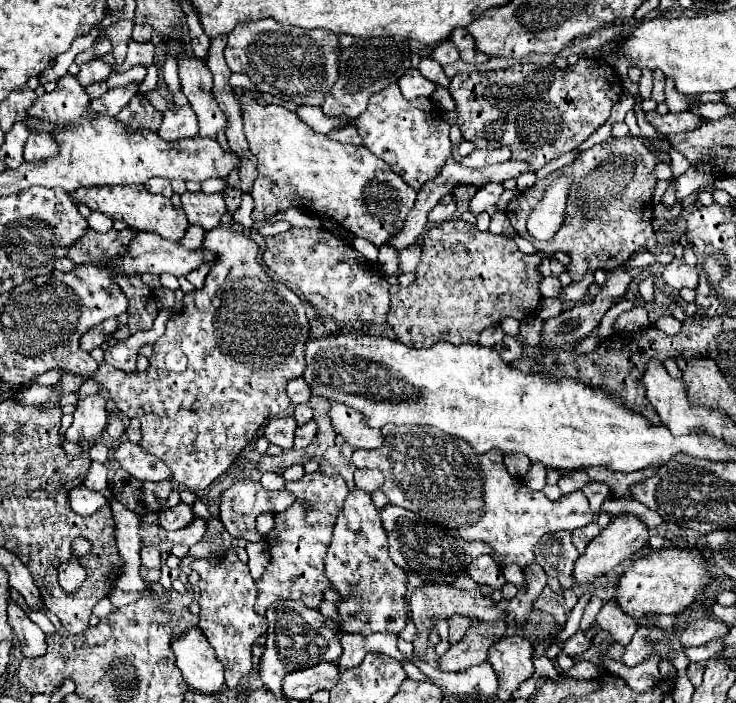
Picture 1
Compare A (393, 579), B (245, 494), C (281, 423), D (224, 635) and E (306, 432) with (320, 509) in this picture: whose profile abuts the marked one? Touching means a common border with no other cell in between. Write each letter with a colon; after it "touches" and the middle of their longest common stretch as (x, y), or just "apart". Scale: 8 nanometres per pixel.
A: touches (330, 541)
B: touches (290, 505)
C: apart
D: touches (255, 601)
E: apart

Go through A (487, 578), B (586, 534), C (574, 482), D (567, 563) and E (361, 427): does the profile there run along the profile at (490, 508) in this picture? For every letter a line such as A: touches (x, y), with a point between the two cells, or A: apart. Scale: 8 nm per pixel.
A: touches (497, 560)
B: touches (583, 527)
C: touches (572, 491)
D: touches (547, 534)
E: touches (371, 449)

